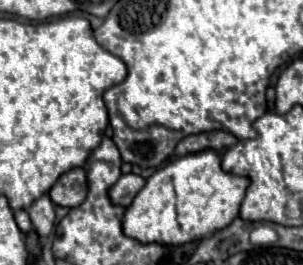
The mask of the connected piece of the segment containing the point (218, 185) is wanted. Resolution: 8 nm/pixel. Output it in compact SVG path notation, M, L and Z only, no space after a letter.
M212 148L174 158L156 170L136 194L124 214L124 234L144 244L160 242L168 246L200 240L214 230L226 228L238 216L248 182L246 176L222 170L222 156Z

